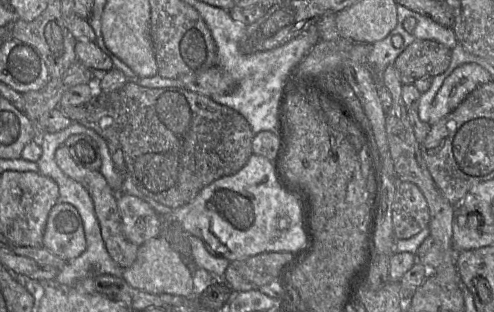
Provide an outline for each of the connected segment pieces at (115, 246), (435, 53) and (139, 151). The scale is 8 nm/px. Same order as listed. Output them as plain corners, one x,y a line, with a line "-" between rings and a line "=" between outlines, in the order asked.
65,145
58,147
55,152
55,159
60,169
67,176
82,184
89,192
100,224
101,235
109,255
121,268
130,267
136,259
140,246
129,241
122,231
121,217
117,205
118,194
113,191
100,171
89,170
79,166
71,157
=
415,40
397,57
395,67
403,85
423,77
435,77
447,70
452,50
435,40
=
129,81
112,91
95,88
94,96
88,102
78,106
59,105
59,108
72,122
93,129
107,141
118,141
123,150
127,173
138,190
172,209
192,201
213,181
237,173
253,154
255,133
239,112
185,88
148,88

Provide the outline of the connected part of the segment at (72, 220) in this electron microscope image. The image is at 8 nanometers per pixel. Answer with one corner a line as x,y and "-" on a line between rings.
58,202
52,208
43,235
43,247
65,261
85,251
83,220
72,204

